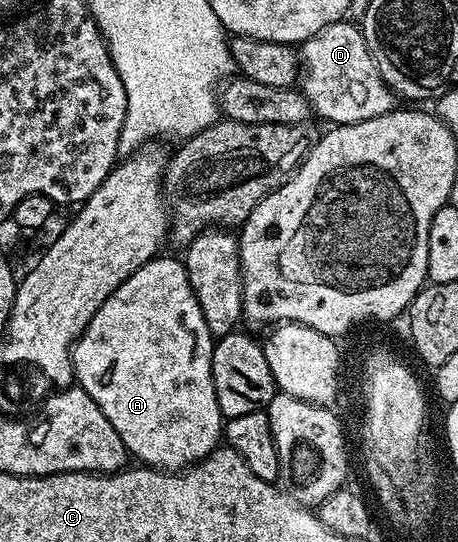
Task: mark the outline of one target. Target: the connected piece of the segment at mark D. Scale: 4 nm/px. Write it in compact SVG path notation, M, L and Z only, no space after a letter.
M344 18L333 22L298 49L301 65L301 91L311 103L312 113L332 125L356 124L381 114L396 111L397 97L381 78L377 62L370 56L363 29L358 23L350 24Z

